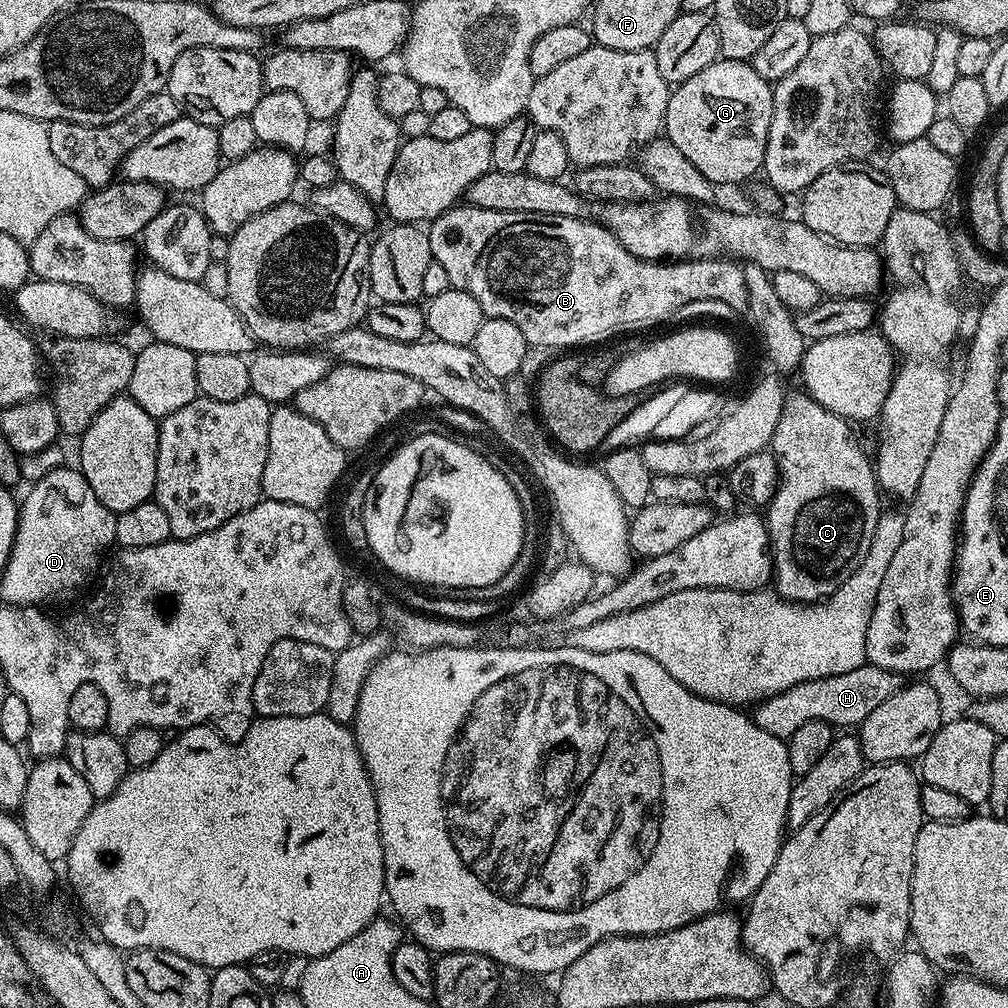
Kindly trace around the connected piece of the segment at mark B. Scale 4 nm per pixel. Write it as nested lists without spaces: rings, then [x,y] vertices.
[[[457,206],[443,212],[438,219],[431,221],[427,225],[426,231],[428,233],[428,241],[430,242],[430,250],[432,251],[432,258],[438,262],[438,266],[443,266],[446,269],[446,278],[451,287],[458,290],[466,290],[466,294],[474,294],[474,298],[478,301],[478,306],[482,306],[485,317],[488,318],[502,318],[506,322],[514,322],[514,326],[518,326],[518,330],[522,330],[522,334],[526,338],[528,345],[532,346],[556,346],[560,350],[576,350],[581,346],[600,346],[605,342],[612,342],[615,336],[624,336],[627,332],[644,332],[647,328],[656,328],[659,324],[664,324],[671,318],[675,312],[683,310],[687,304],[692,304],[695,300],[713,300],[716,304],[725,304],[728,308],[740,308],[740,310],[747,309],[748,306],[748,290],[746,288],[746,278],[744,277],[743,267],[737,261],[731,258],[709,258],[706,260],[686,260],[683,262],[653,262],[650,260],[643,260],[634,254],[630,254],[630,250],[626,250],[626,246],[622,246],[622,242],[618,242],[618,238],[610,231],[609,228],[602,224],[593,222],[592,220],[582,220],[579,216],[555,216],[554,214],[518,214],[517,212],[499,212],[498,210],[486,210],[485,208],[474,208],[471,206]]]

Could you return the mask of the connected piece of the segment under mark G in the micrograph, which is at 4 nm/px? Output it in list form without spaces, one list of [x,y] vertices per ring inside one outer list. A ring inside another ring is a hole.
[[[718,58],[706,70],[698,70],[694,78],[675,85],[671,89],[664,115],[663,135],[682,150],[684,157],[698,168],[714,185],[743,185],[764,166],[766,142],[770,134],[772,117],[773,85],[746,60],[725,60]]]

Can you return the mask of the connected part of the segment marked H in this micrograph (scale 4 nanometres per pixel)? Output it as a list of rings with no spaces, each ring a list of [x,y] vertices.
[[[865,662],[858,666],[858,670],[834,674],[830,678],[814,678],[810,682],[798,682],[798,686],[790,686],[769,700],[761,700],[751,709],[750,718],[759,728],[785,742],[807,720],[821,720],[840,730],[852,730],[861,724],[866,714],[871,714],[876,707],[882,706],[882,702],[886,702],[886,698],[900,691],[900,680],[901,673],[882,670],[882,666]]]

